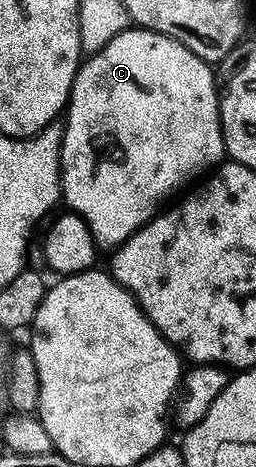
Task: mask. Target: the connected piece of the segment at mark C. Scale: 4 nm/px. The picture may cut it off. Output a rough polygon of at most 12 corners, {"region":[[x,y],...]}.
{"region":[[130,27],[82,60],[61,196],[102,250],[222,164],[219,85]]}

